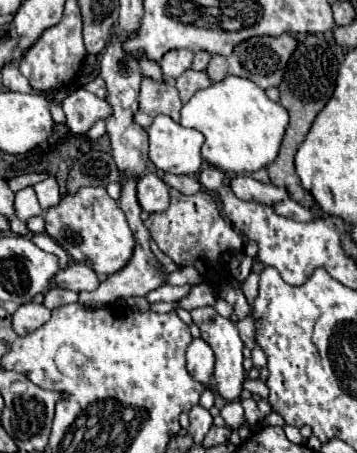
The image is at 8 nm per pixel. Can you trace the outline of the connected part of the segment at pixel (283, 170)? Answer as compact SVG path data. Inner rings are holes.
M308 35L302 43L298 43L298 49L294 51L294 55L288 63L286 73L284 73L284 81L280 85L280 103L290 113L290 123L288 123L278 159L268 165L268 175L272 179L272 185L284 187L288 191L288 195L304 207L314 205L314 199L300 185L300 177L296 175L296 169L294 169L294 155L296 155L300 143L304 141L306 133L310 131L310 125L312 125L314 117L324 109L324 105L332 97L336 73L338 73L338 59L334 57L328 43L320 37L316 37L316 35Z

